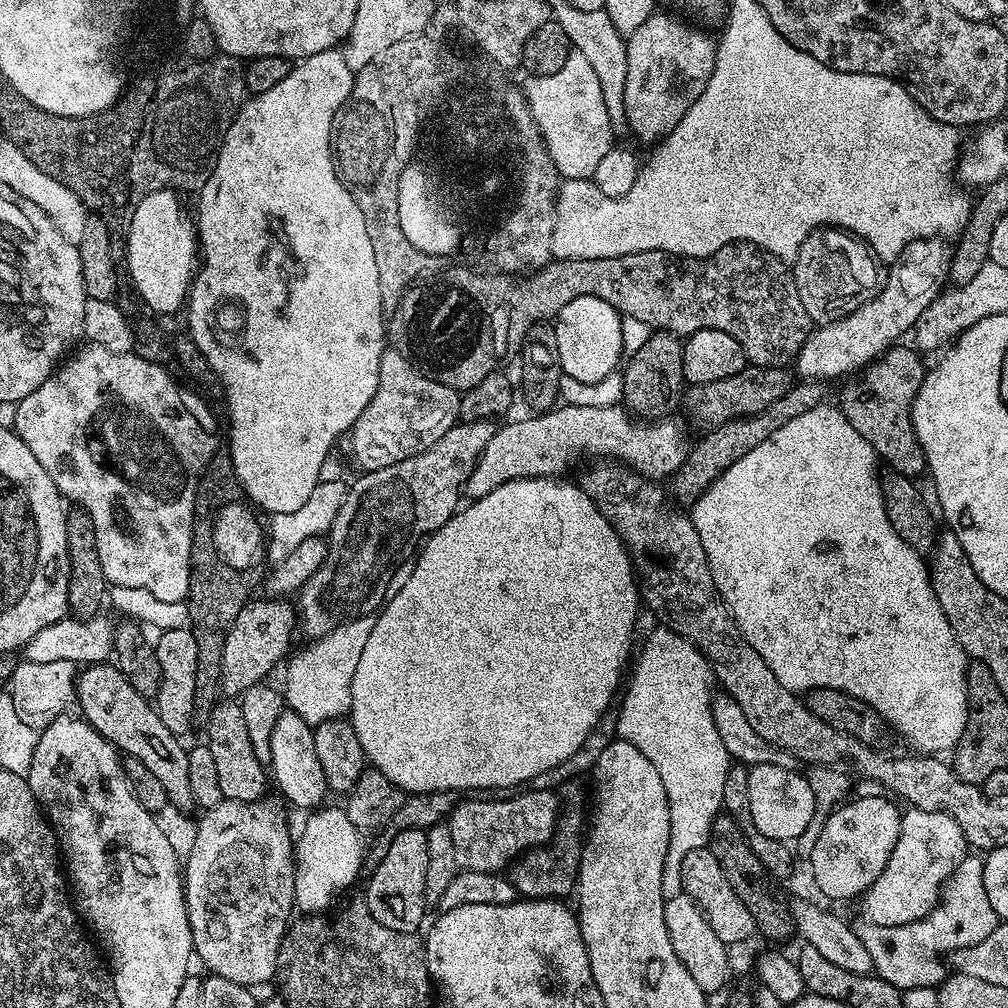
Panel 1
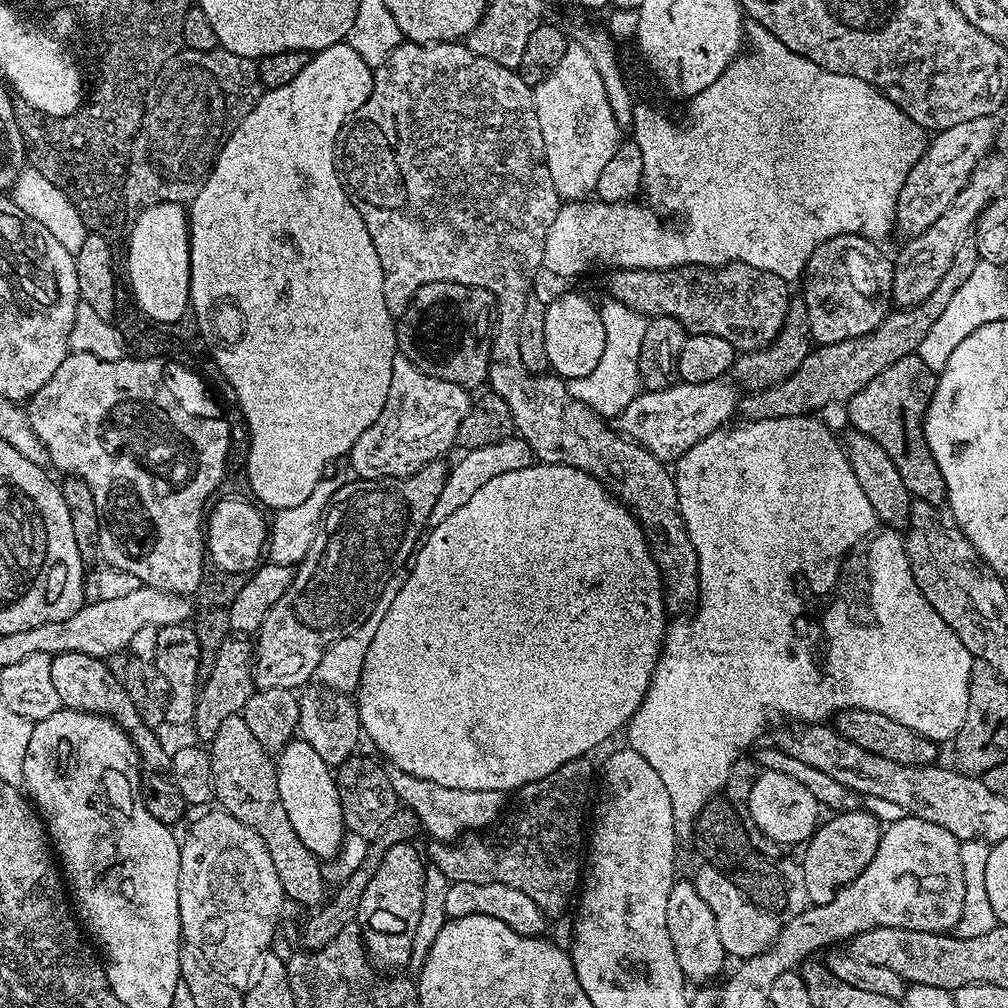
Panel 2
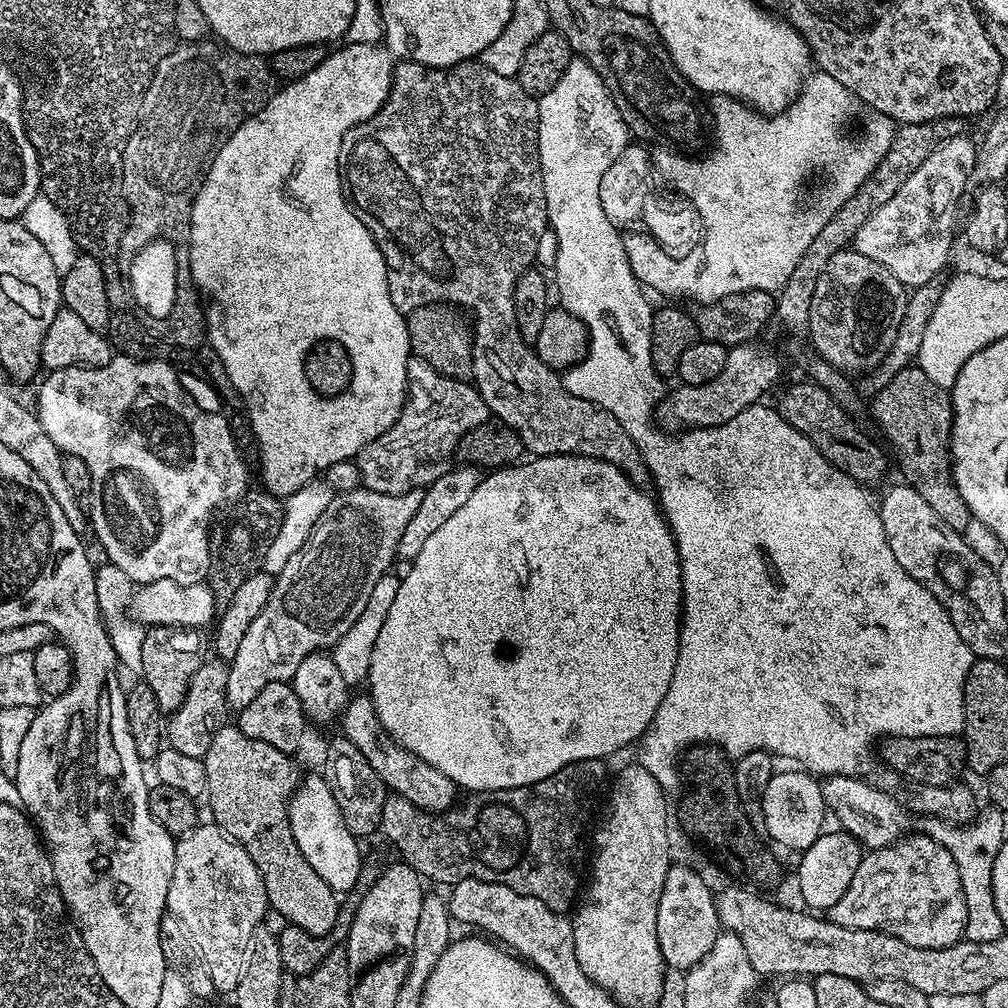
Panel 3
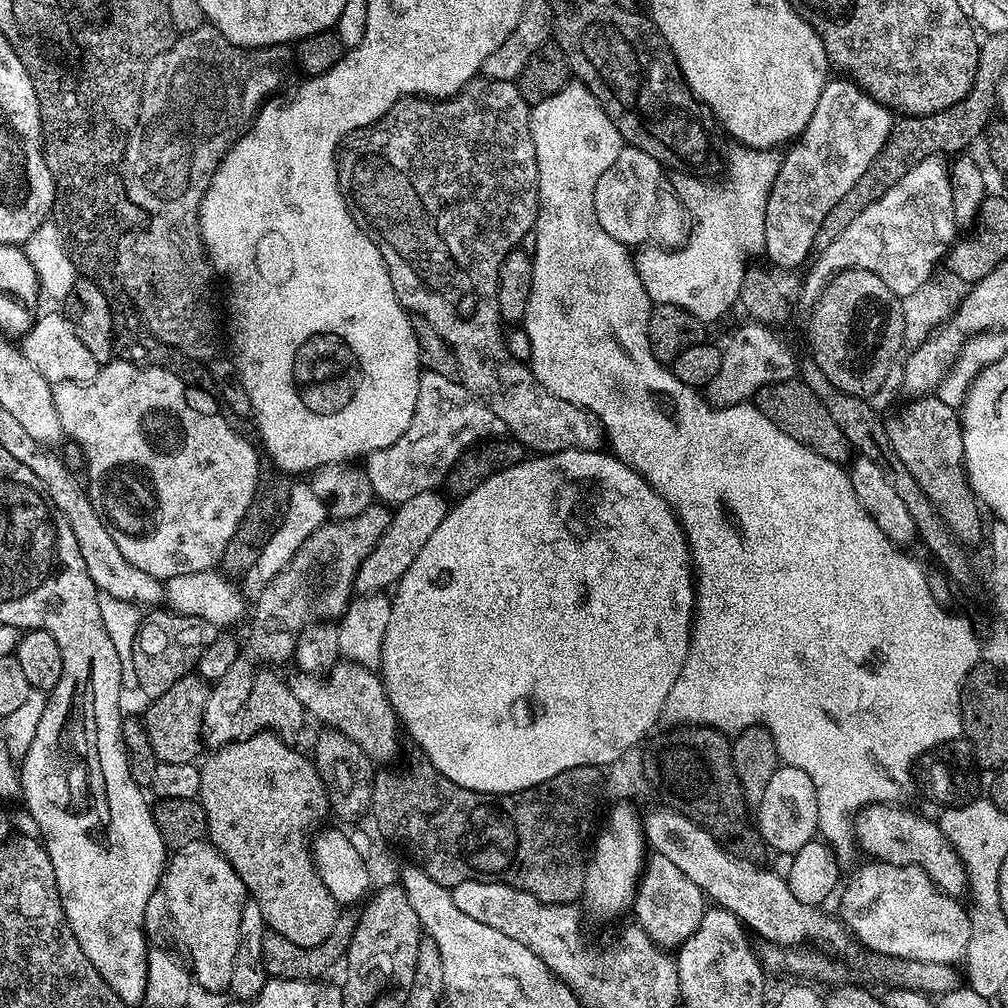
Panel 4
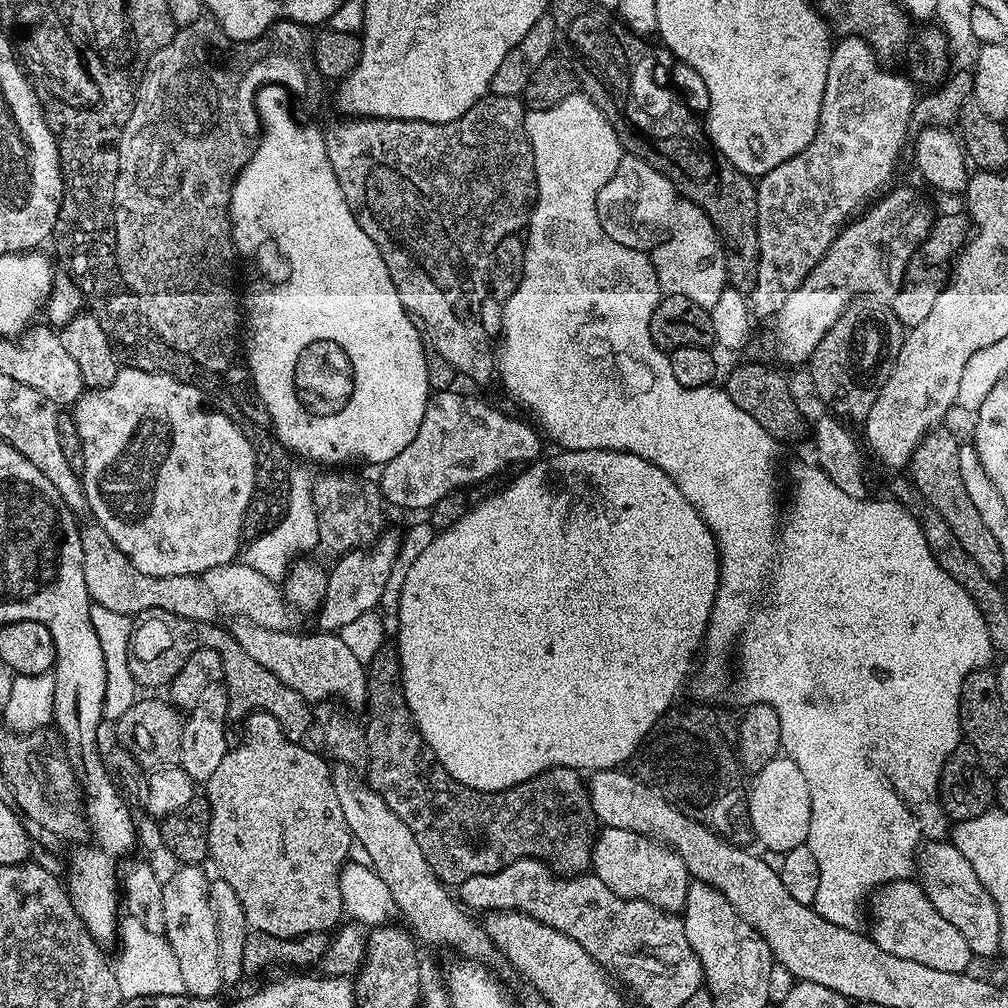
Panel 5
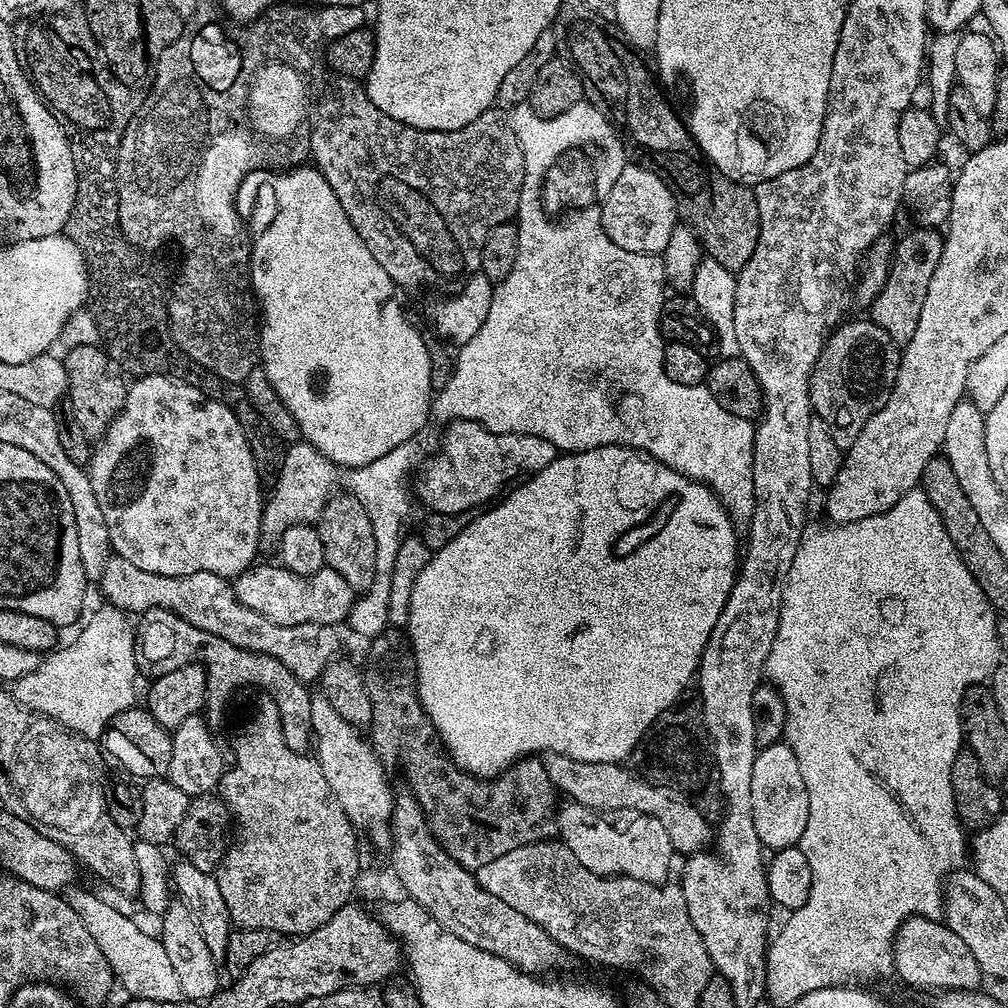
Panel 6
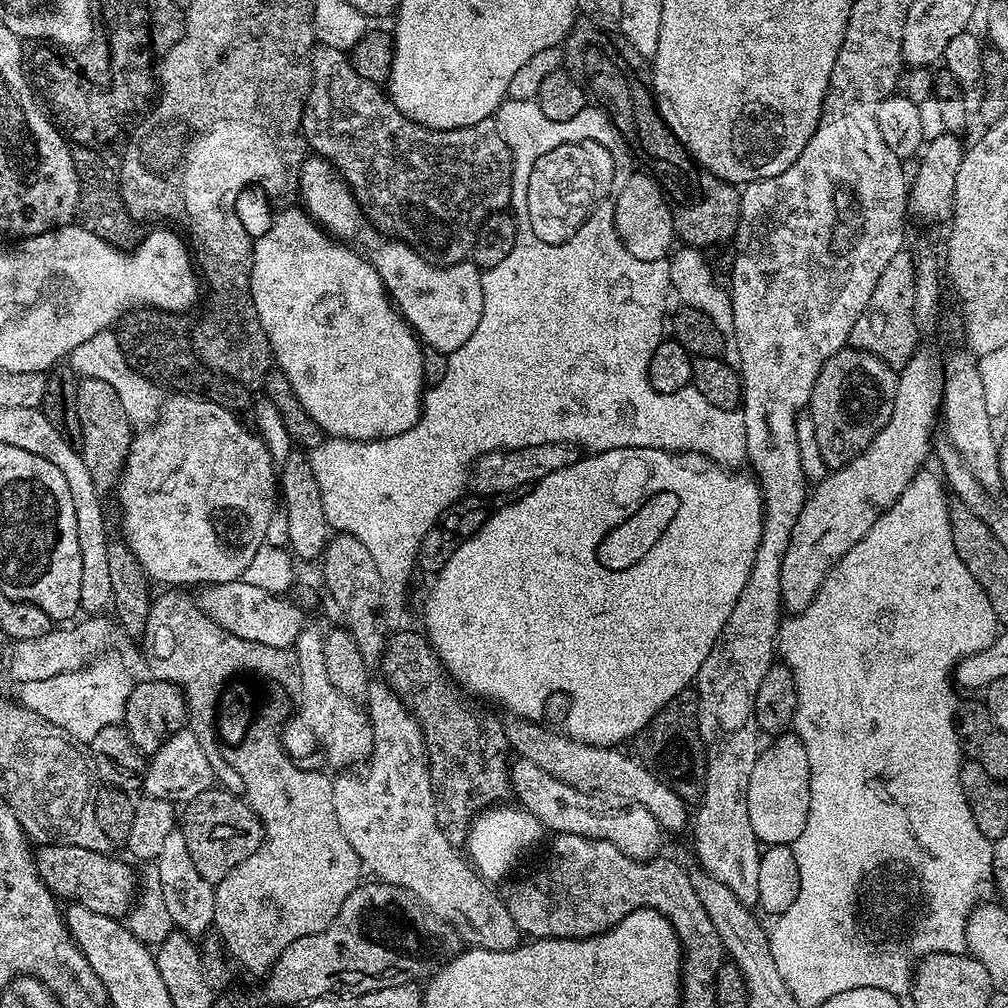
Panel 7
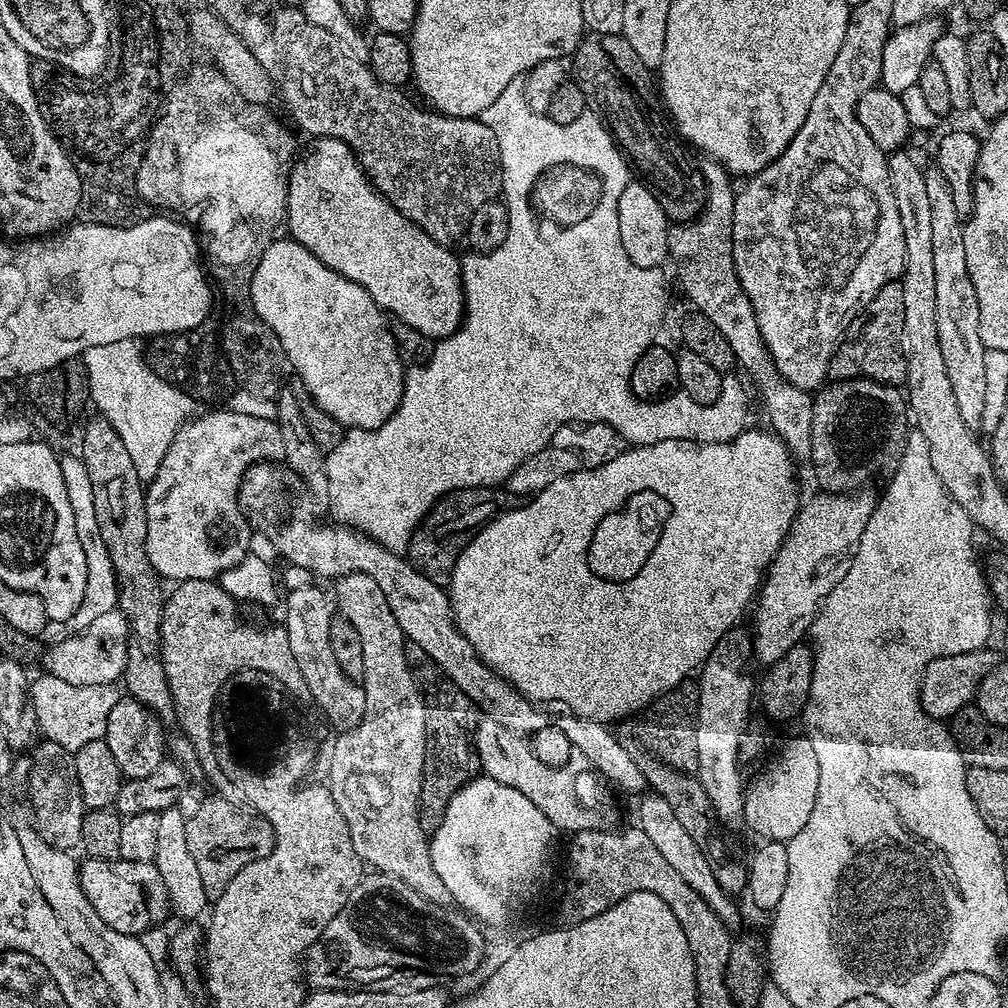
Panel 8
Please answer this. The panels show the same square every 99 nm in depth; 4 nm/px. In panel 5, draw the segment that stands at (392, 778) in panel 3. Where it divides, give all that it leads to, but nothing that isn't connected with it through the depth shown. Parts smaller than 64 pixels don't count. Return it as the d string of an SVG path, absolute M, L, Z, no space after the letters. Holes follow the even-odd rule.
M236 622L230 631L238 646L254 658L274 678L282 678L290 690L298 690L302 698L309 702L339 702L349 709L363 709L368 702L368 673L366 666L354 658L354 653L342 642L339 634L313 630L305 636L299 636L299 631L279 632L266 630L266 626Z

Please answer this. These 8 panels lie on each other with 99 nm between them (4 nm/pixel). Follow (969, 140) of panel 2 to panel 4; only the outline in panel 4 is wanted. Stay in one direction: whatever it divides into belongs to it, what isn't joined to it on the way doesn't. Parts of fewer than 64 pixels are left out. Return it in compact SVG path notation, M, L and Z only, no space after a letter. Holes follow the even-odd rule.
M935 155L918 162L882 198L866 207L830 246L818 252L818 258L811 261L812 269L800 288L802 303L815 305L833 275L851 268L878 274L878 278L882 278L898 297L913 294L923 283L933 279L938 265L958 238L948 177L950 168L940 159Z

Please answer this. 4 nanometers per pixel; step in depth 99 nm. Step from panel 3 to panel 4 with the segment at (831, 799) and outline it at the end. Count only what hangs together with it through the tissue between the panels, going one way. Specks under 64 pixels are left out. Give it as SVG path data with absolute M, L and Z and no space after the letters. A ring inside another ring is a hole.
M870 804L867 808L861 808L854 817L857 845L863 851L865 848L873 861L903 868L919 868L946 895L963 897L968 890L966 870L962 866L962 858L958 858L946 834L942 834L939 823L935 819L927 820L924 816L907 812L904 808L907 807L895 804Z

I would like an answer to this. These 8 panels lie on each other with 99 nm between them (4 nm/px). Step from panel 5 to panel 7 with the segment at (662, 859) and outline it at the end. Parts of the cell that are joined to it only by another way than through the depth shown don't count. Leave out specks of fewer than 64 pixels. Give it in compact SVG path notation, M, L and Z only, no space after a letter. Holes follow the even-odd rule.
M519 758L513 759L510 764L510 788L527 812L534 814L534 818L538 818L538 822L547 831L549 828L549 833L565 832L591 840L605 840L618 846L622 854L635 860L651 860L659 853L656 851L660 848L662 829L654 814L650 814L650 810L620 806L617 812L599 812L592 808L593 797L587 791L572 788L566 782L546 774L546 770L534 766L534 762Z

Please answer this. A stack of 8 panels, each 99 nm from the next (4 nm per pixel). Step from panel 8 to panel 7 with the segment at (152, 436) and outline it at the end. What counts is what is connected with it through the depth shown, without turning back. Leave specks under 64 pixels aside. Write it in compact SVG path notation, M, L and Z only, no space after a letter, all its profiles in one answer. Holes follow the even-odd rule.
M108 329L100 331L92 340L88 340L88 348L84 345L75 347L68 357L69 367L77 375L85 379L106 382L118 394L122 408L126 410L127 418L137 427L150 426L159 419L162 408L162 396L159 396L157 385L144 375L138 374L122 354L119 337L115 331Z

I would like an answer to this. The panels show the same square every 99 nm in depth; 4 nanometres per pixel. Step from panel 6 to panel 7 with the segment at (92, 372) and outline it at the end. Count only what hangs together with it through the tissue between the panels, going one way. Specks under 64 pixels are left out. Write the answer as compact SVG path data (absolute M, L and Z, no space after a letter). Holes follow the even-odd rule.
M81 379L76 386L76 409L80 427L78 451L82 462L86 462L86 470L90 470L90 478L94 478L96 489L102 494L111 493L128 457L134 425L128 420L118 394L106 382Z

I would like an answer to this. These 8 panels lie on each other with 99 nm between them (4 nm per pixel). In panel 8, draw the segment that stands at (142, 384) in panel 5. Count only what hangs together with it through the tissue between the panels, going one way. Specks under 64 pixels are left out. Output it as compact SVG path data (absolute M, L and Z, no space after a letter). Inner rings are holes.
M229 410L223 412L204 412L193 415L187 419L177 430L173 441L170 442L169 449L166 450L165 457L162 458L161 465L158 466L158 472L152 480L147 481L146 491L144 493L144 505L146 506L146 555L150 558L150 566L154 566L156 573L165 581L179 582L182 580L216 580L224 571L238 566L240 562L250 554L248 548L252 544L253 525L250 523L239 498L240 479L246 474L246 470L255 464L265 462L283 461L285 447L282 446L282 434L279 433L279 426L275 420L266 418L254 418L253 415L234 413Z

